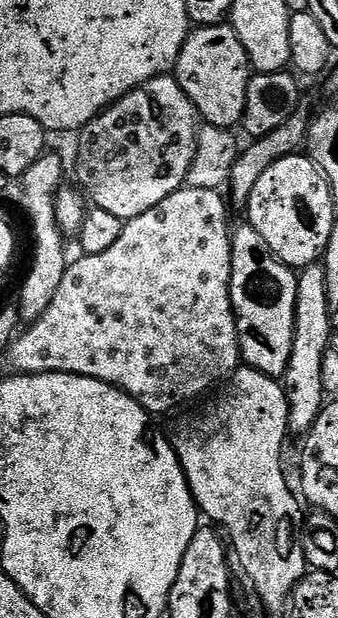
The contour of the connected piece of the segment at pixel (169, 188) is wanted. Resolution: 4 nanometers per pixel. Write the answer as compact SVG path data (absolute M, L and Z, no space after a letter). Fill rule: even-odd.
M174 76L151 78L123 98L102 110L88 126L83 127L79 138L79 182L82 193L96 210L113 212L113 216L136 218L149 208L161 204L165 196L184 189L187 174L199 151L201 115L193 100L181 88Z

